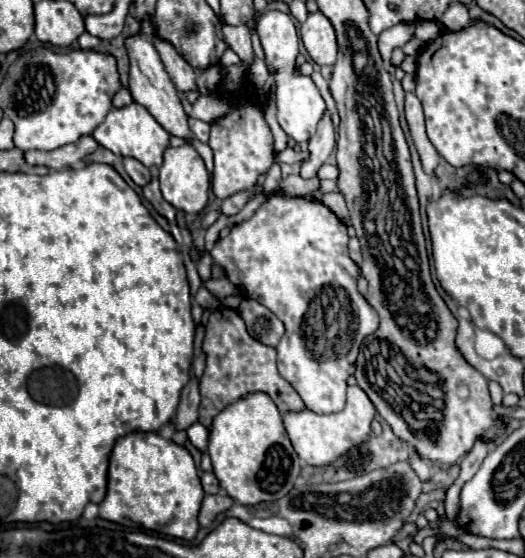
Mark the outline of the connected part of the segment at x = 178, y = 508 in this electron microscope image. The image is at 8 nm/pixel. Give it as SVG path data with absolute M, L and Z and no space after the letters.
M130 433L116 441L108 467L108 493L100 503L100 517L120 523L124 517L148 531L192 541L200 529L198 511L204 491L190 453L166 443L158 433Z

